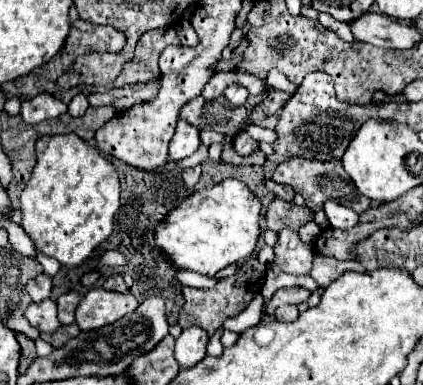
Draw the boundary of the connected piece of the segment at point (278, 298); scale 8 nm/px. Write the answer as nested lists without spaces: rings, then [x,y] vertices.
[[[296,286],[296,288],[280,288],[280,290],[272,296],[272,300],[266,304],[264,314],[266,314],[266,318],[274,318],[274,310],[276,310],[278,306],[306,302],[308,296],[310,296],[310,290],[300,288],[300,286]]]

